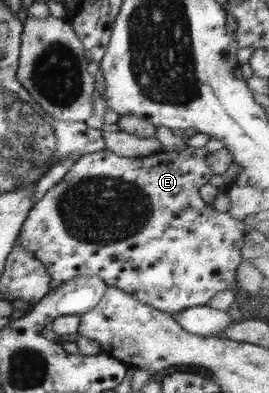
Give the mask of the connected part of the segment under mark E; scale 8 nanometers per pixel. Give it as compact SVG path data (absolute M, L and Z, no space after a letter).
M187 144L180 152L160 150L148 157L136 159L114 154L107 148L92 154L83 154L78 162L72 164L62 180L49 188L47 193L43 194L37 204L30 209L19 232L17 244L29 250L34 258L40 260L51 278L58 282L68 282L80 276L99 276L107 286L126 291L139 302L172 316L188 308L206 306L216 294L237 283L236 269L243 261L243 256L241 249L236 248L235 242L250 234L243 220L238 220L229 213L218 212L213 205L209 205L200 197L198 190L204 184L208 184L208 180L214 174L206 161L210 155L211 152L206 147L195 148Z

